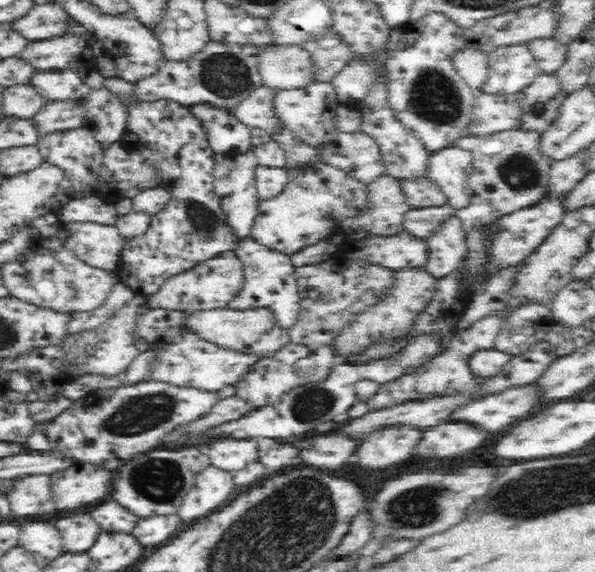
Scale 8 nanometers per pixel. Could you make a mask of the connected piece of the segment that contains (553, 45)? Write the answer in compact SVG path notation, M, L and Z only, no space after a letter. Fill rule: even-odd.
M554 38L530 41L528 48L534 54L536 63L543 73L554 74L566 61L568 45Z

